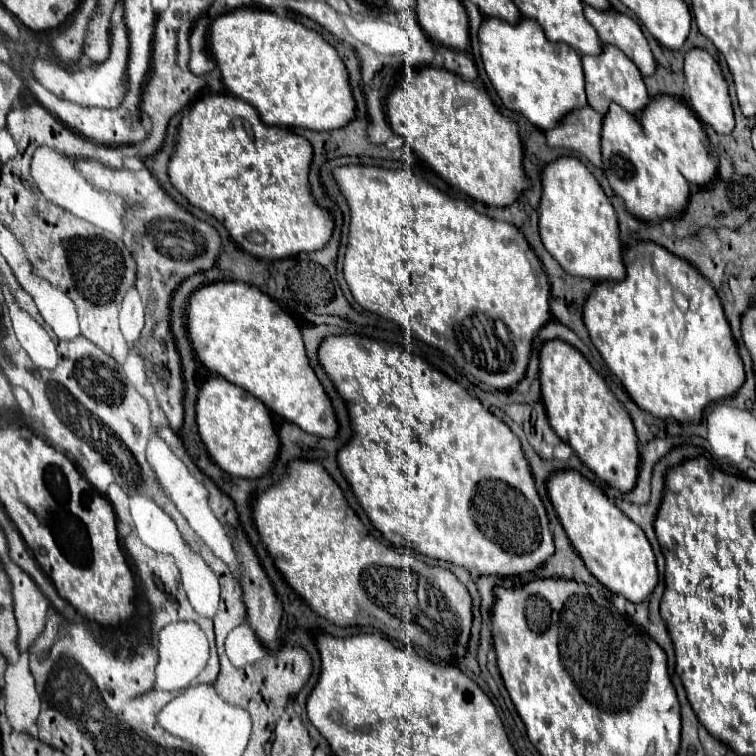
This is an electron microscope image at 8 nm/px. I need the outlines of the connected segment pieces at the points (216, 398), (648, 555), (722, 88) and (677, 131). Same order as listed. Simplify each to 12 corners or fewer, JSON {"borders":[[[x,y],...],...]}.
{"borders":[[[215,375],[197,427],[227,473],[265,477],[279,455],[271,411]],[[577,471],[547,489],[585,567],[641,603],[657,585],[643,529]],[[703,49],[685,55],[691,109],[717,133],[735,127],[727,79]],[[659,95],[639,115],[645,135],[691,185],[715,179],[701,121]]]}

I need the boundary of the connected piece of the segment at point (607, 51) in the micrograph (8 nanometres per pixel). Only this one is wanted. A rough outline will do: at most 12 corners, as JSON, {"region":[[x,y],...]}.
{"region":[[619,49],[583,55],[587,101],[639,115],[651,101],[639,69]]}

